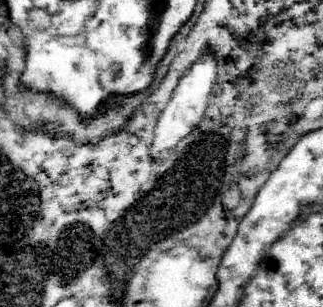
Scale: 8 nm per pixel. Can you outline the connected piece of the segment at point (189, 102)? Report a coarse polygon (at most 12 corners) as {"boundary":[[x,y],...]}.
{"boundary":[[207,51],[179,79],[159,115],[153,157],[201,121],[217,79]]}

